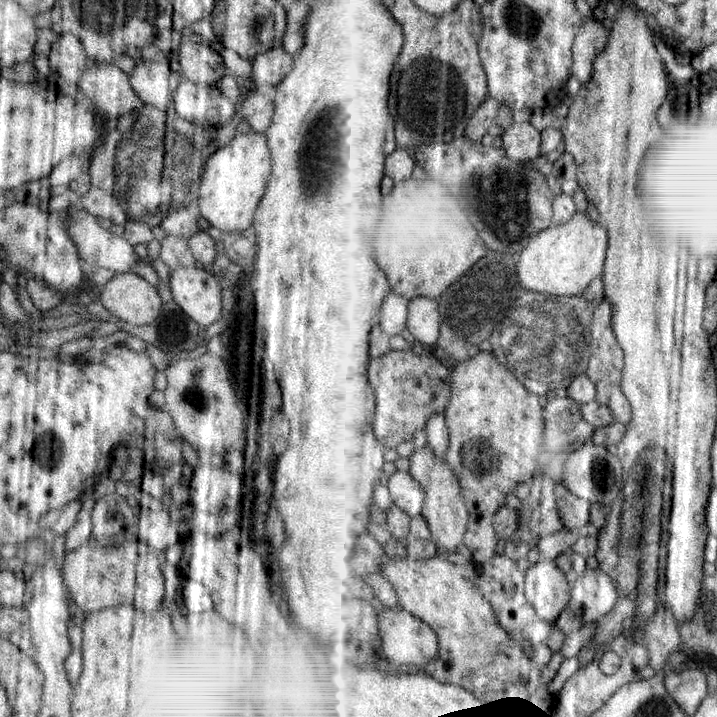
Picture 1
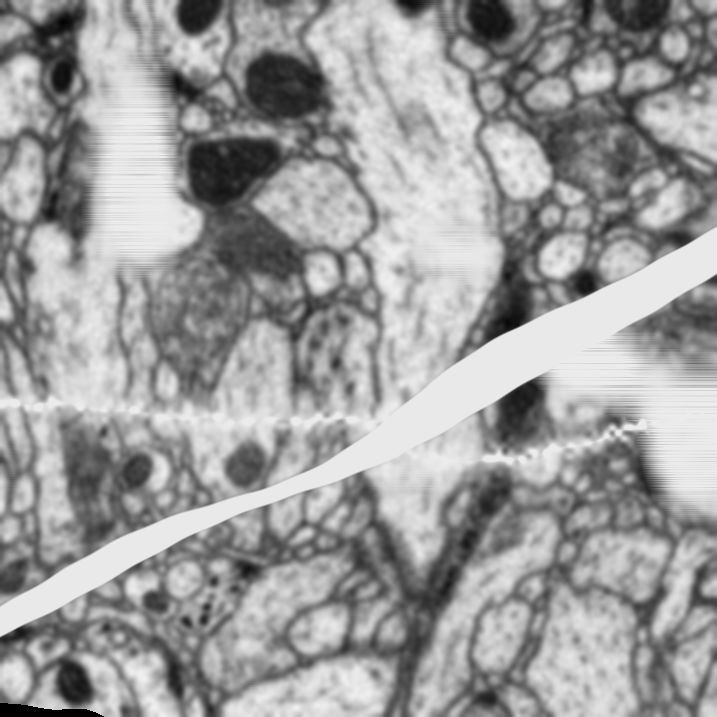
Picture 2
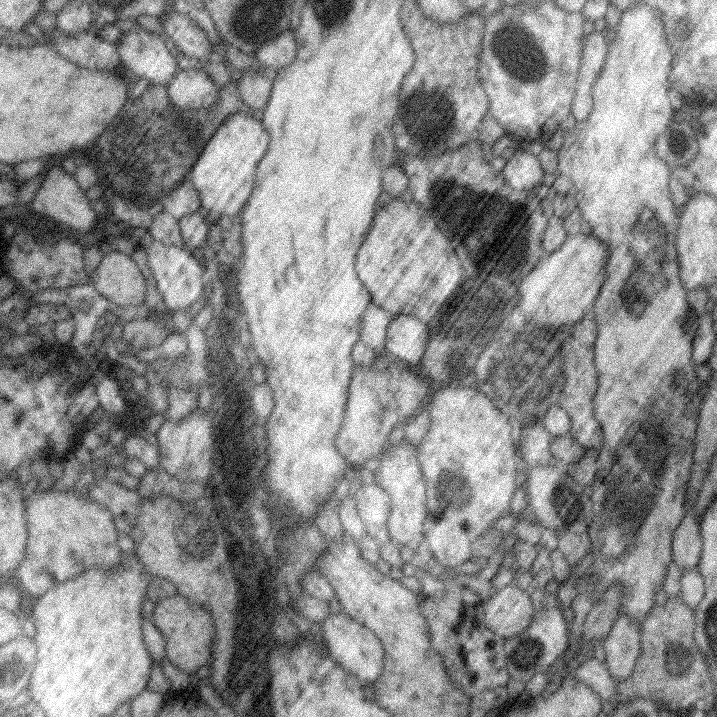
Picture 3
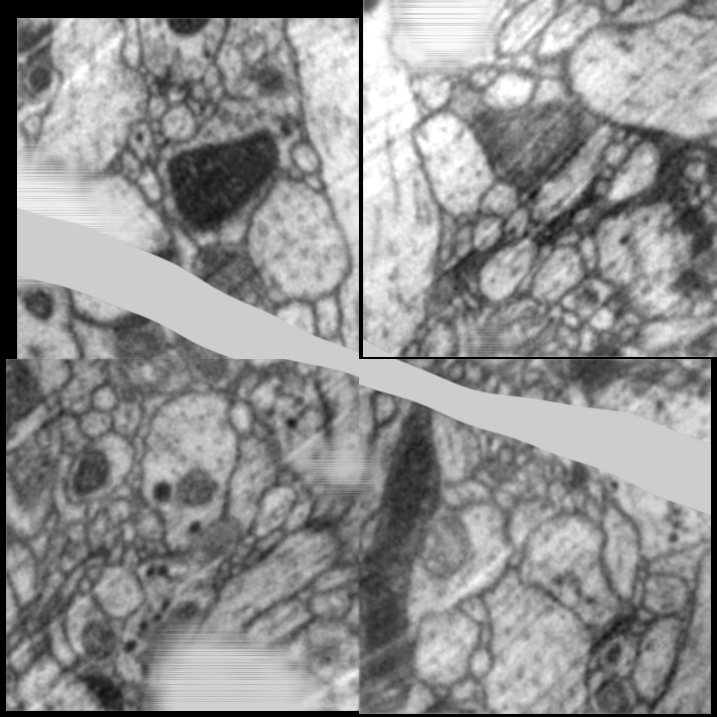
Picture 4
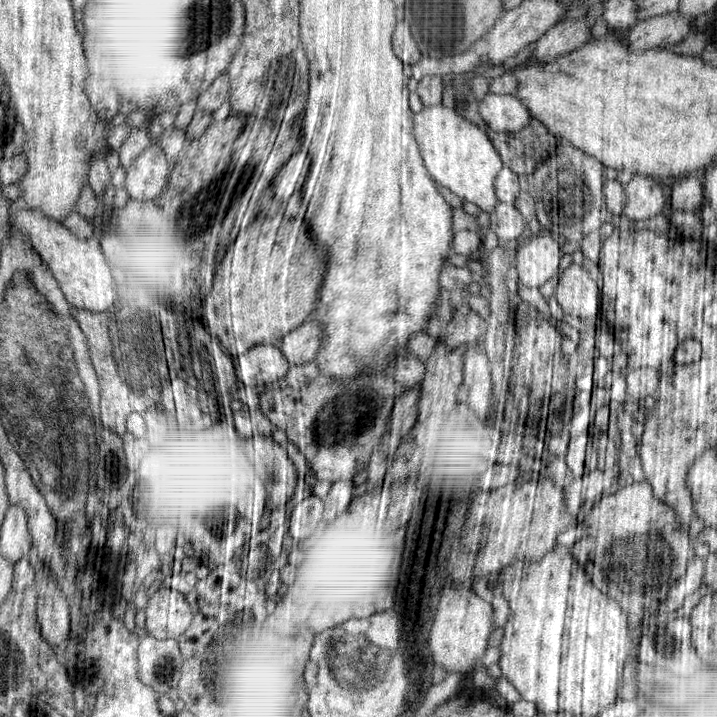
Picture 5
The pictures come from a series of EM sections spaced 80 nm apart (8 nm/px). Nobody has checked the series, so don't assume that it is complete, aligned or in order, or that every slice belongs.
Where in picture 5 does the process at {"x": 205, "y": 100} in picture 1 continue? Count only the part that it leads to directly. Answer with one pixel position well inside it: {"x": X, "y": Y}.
{"x": 501, "y": 113}

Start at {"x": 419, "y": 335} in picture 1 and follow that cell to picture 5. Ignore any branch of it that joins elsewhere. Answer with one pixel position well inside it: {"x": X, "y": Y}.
{"x": 266, "y": 364}

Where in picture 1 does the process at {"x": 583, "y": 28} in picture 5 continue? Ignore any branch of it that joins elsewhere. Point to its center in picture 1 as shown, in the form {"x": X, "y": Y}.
{"x": 155, "y": 82}

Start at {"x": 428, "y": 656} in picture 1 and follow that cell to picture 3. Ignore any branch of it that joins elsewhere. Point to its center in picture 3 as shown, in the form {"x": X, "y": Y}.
{"x": 359, "y": 651}

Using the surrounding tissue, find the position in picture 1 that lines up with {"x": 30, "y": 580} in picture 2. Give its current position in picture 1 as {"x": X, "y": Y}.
{"x": 698, "y": 618}

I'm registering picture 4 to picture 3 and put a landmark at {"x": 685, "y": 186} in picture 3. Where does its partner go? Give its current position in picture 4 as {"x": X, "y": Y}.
{"x": 26, "y": 123}

